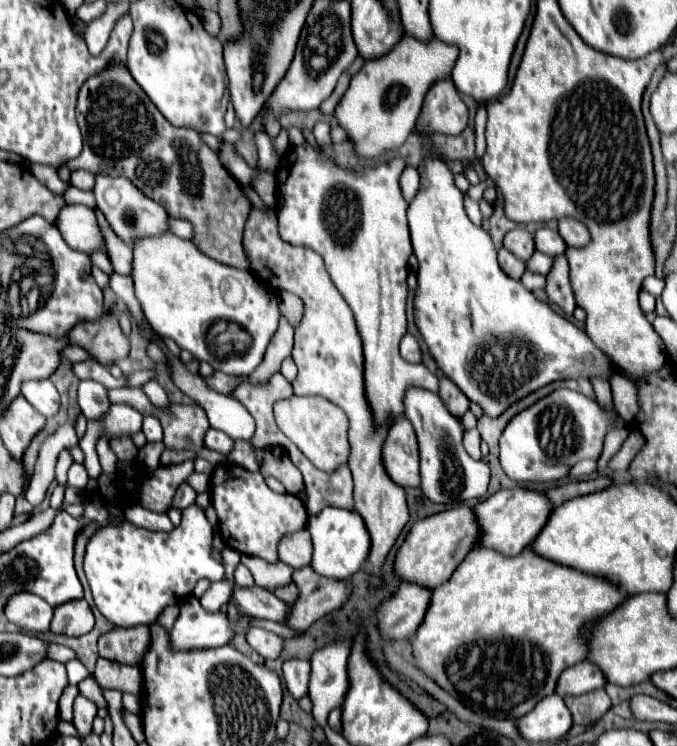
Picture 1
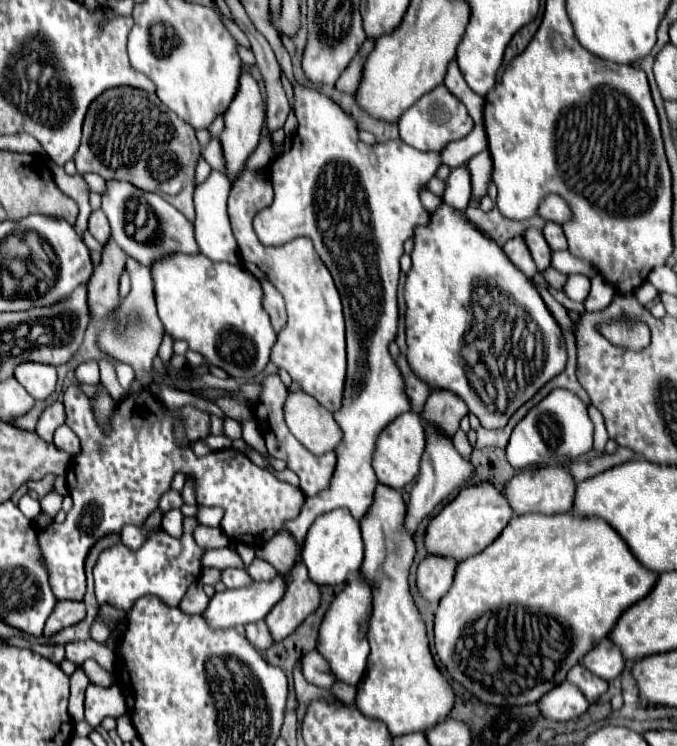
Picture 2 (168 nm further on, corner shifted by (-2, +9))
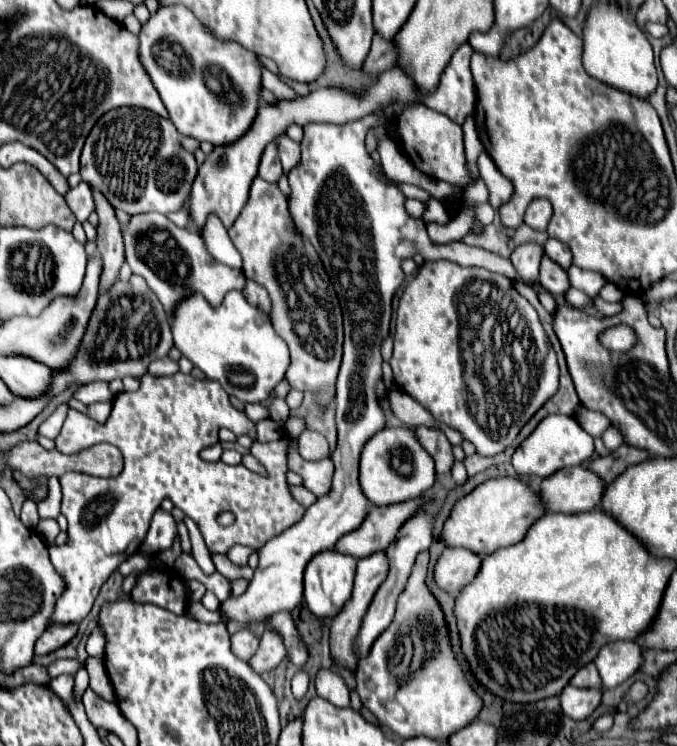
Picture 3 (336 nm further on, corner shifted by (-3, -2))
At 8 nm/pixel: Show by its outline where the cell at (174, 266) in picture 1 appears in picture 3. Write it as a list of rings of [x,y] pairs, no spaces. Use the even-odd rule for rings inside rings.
[[[239,290],[229,292],[217,308],[199,294],[189,296],[175,308],[171,330],[181,354],[207,378],[217,380],[229,396],[245,404],[265,402],[289,368],[287,344],[273,330],[269,316],[251,306]]]

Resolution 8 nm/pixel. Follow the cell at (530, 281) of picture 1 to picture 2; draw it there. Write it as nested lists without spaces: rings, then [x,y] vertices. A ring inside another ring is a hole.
[[[544,269],[542,273],[540,273],[542,277],[544,277],[544,281],[550,285],[550,287],[554,287],[554,289],[562,289],[562,285],[564,285],[564,281],[566,281],[566,275],[564,273],[558,273],[556,269]]]

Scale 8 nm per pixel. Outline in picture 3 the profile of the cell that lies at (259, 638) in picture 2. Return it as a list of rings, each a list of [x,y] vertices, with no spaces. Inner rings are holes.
[[[243,628],[231,636],[231,650],[241,660],[249,660],[257,652],[257,648],[259,648],[259,640],[247,628]]]

